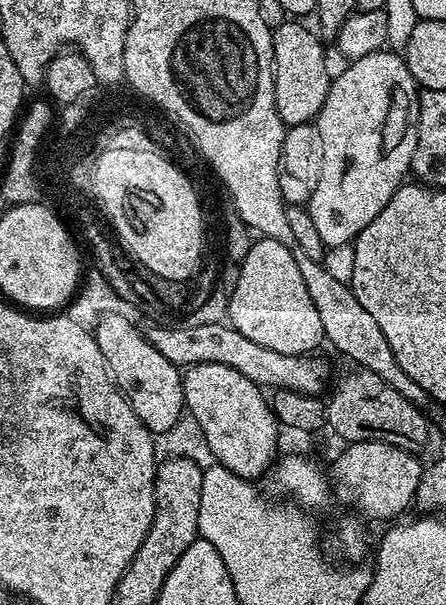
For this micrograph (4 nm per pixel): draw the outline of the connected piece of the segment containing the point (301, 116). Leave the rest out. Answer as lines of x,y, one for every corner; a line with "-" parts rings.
288,20
272,30
276,112
280,112
280,120
287,128
317,119
332,81
332,69
326,63
326,50
322,47
323,39
313,29
310,31
298,22
301,21

